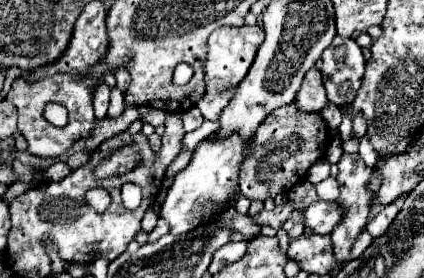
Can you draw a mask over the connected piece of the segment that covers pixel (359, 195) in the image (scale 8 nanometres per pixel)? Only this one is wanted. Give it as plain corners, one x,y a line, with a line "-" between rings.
342,154
342,158
338,160
338,184
340,184
340,196
338,196
338,206
342,206
342,210
346,210
346,218
342,218
342,222
338,222
338,226
334,226
330,238
334,242
334,252
338,254
338,262
348,262
350,260
350,246
354,244
356,236
360,230
364,230
366,222
368,222
368,212
370,212
370,190
368,190
368,182
370,182
370,174
374,172
372,168
368,168
364,164
364,160
360,158
360,154

